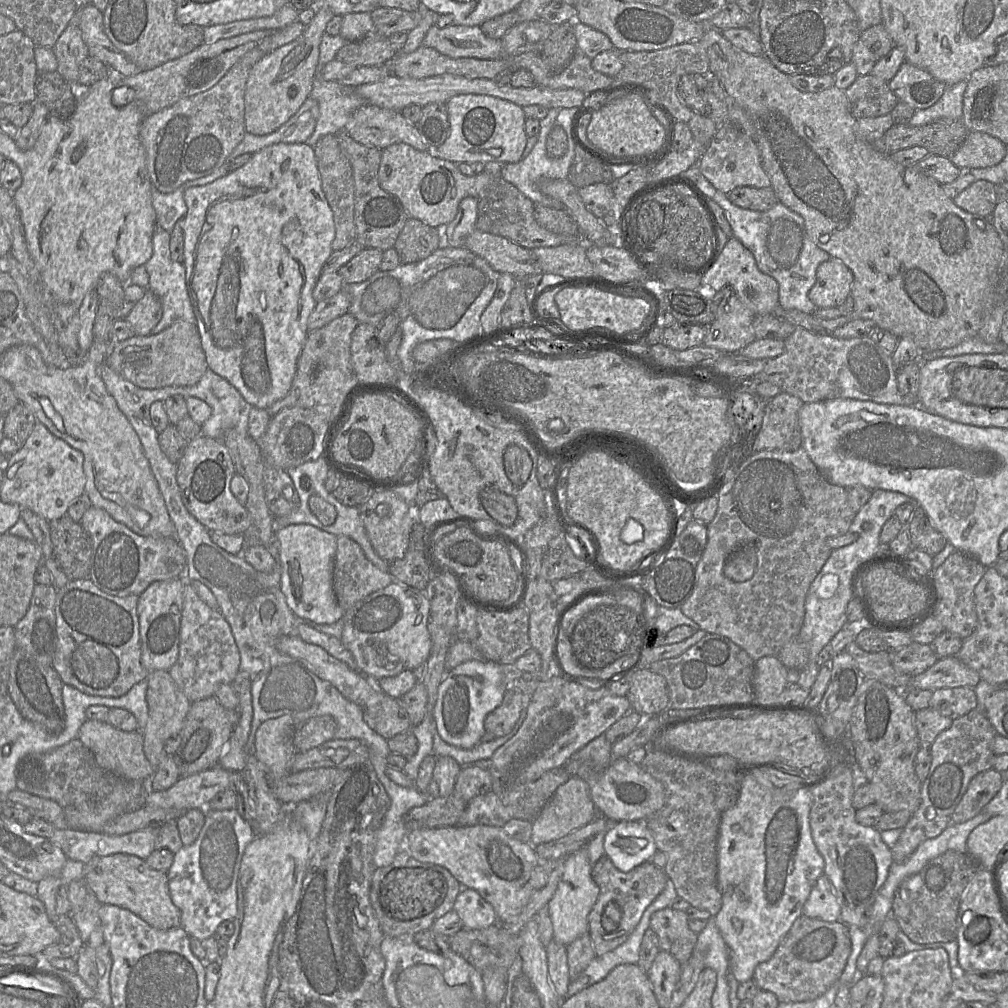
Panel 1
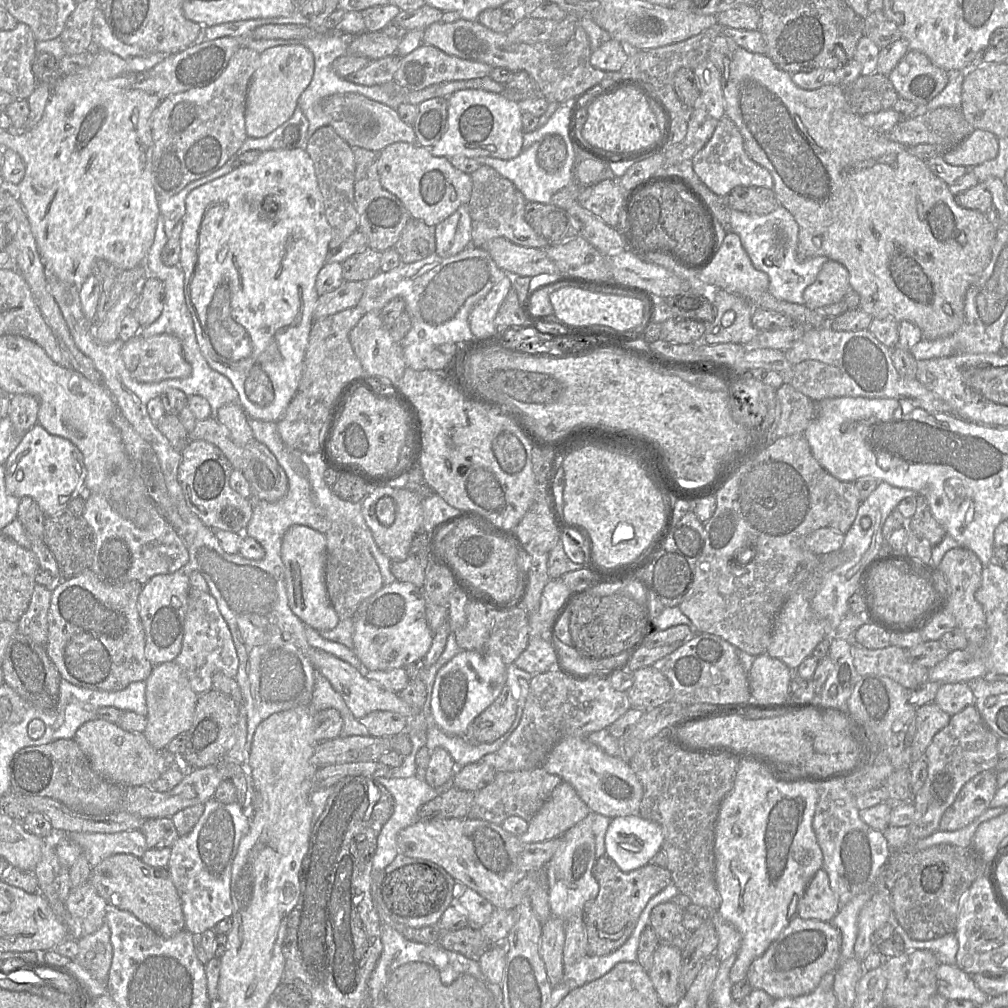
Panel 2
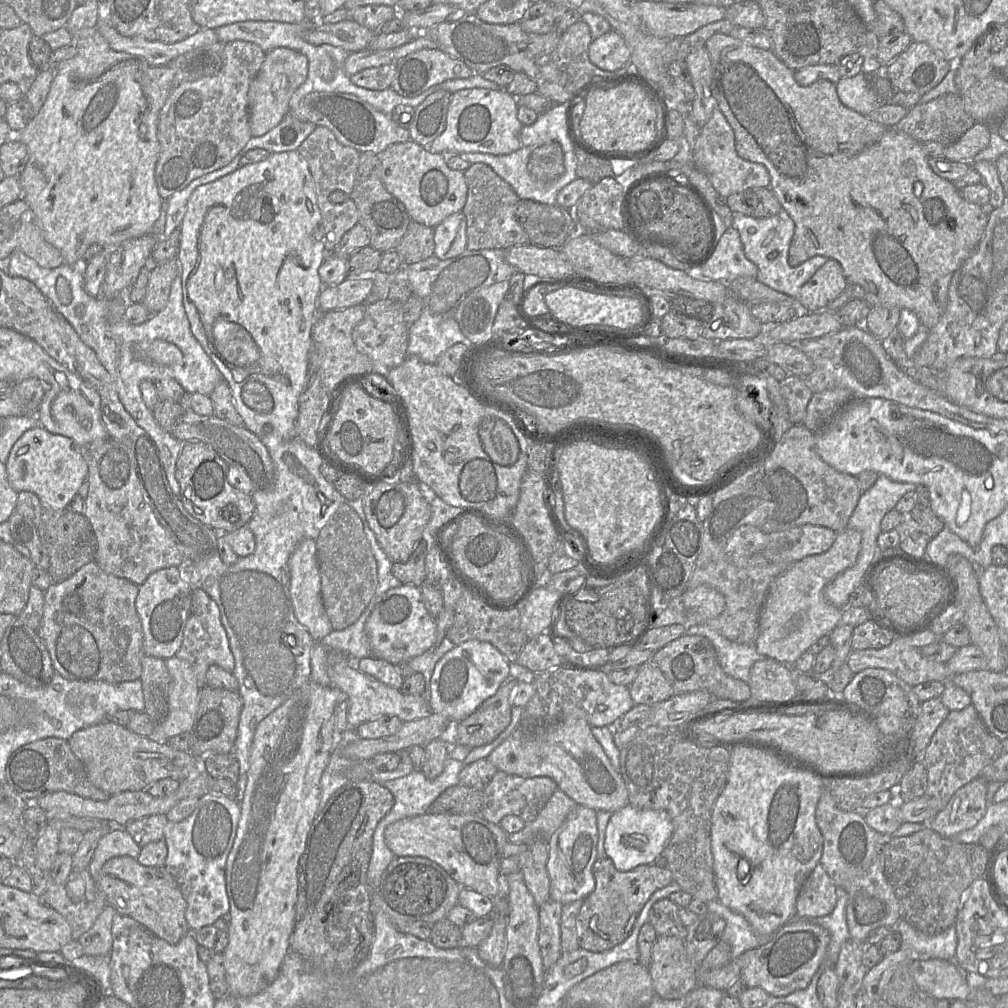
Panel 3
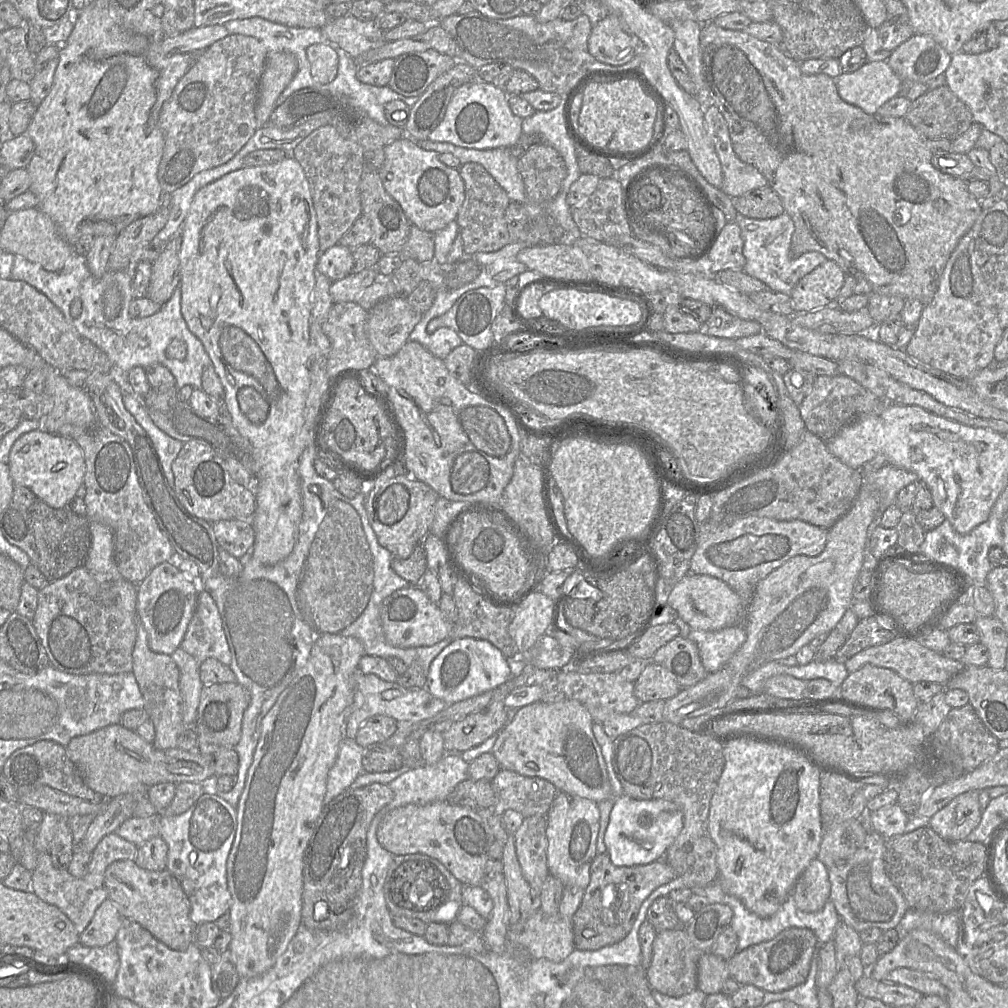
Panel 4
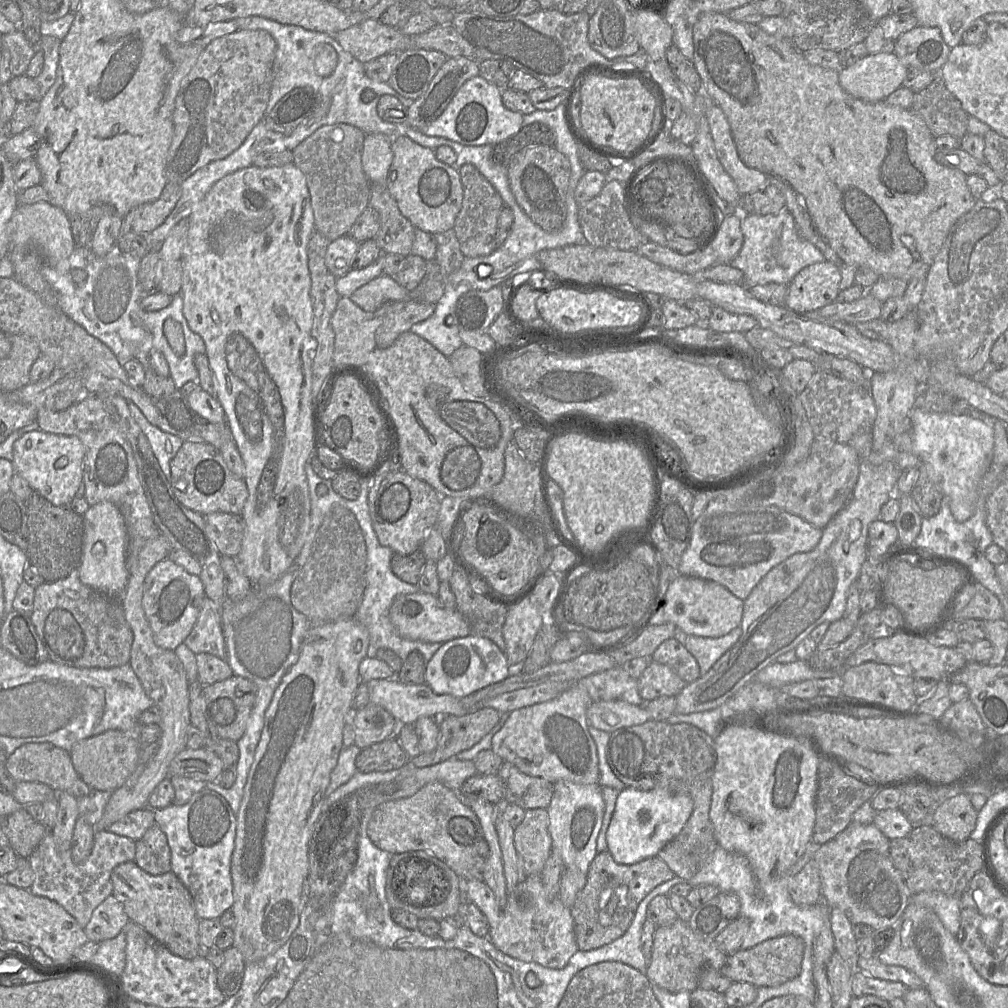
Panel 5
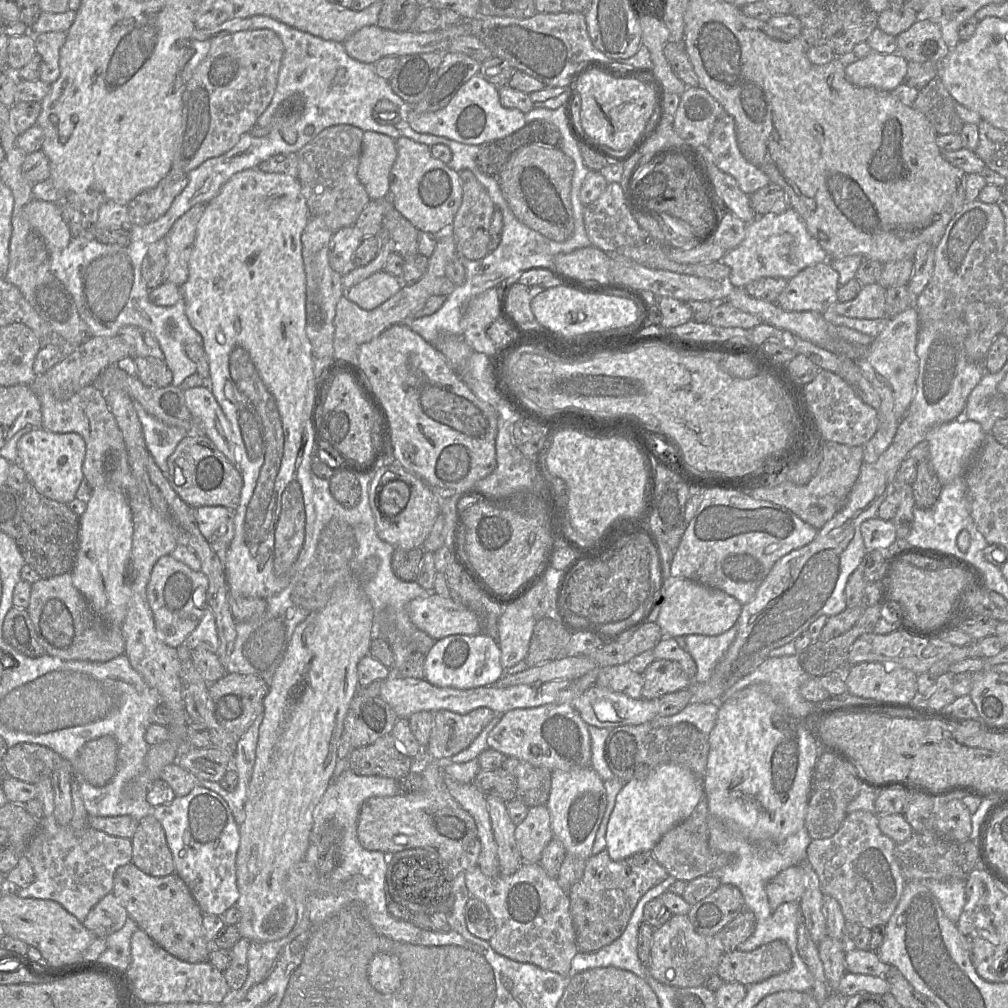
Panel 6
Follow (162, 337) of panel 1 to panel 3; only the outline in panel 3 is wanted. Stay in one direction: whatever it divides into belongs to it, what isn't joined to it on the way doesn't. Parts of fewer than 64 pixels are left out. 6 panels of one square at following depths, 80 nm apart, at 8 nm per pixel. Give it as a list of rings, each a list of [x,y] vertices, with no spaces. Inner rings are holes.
[[[161,339],[142,341],[132,347],[137,360],[162,366],[182,365],[183,353],[173,343]]]

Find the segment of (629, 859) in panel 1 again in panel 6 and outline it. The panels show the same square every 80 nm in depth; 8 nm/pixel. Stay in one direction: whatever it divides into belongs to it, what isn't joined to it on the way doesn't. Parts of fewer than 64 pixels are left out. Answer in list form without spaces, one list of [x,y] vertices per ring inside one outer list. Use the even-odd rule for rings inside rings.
[[[673,763],[657,767],[643,780],[625,782],[616,796],[607,824],[606,847],[609,857],[620,861],[638,852],[651,852],[665,833],[690,817],[703,797],[703,778]]]

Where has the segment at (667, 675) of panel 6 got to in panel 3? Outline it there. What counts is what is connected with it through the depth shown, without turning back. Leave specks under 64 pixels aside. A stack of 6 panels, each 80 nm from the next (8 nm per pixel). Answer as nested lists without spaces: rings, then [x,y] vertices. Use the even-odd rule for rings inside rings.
[[[651,661],[639,666],[638,675],[629,686],[629,692],[634,704],[650,706],[674,695],[669,679]]]

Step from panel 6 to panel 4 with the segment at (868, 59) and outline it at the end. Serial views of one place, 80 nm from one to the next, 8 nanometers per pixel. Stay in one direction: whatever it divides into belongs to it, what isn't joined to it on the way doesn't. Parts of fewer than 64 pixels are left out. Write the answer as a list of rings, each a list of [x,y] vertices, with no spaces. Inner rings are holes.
[[[886,60],[865,62],[854,72],[842,72],[835,82],[843,101],[874,115],[879,107],[899,93],[902,81]]]

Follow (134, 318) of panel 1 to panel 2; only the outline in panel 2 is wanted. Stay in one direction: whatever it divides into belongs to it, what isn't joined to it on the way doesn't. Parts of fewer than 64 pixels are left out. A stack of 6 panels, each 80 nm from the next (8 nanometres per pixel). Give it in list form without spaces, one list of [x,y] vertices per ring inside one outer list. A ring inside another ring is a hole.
[[[147,277],[140,284],[139,303],[130,310],[141,328],[151,325],[161,315],[164,307],[165,288],[161,280]]]

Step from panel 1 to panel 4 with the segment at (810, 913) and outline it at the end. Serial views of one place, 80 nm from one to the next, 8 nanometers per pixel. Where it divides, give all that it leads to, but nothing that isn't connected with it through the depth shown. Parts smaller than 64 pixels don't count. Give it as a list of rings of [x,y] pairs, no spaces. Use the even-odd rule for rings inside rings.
[[[815,858],[793,887],[796,906],[804,912],[821,910],[830,897],[831,884],[827,867]]]

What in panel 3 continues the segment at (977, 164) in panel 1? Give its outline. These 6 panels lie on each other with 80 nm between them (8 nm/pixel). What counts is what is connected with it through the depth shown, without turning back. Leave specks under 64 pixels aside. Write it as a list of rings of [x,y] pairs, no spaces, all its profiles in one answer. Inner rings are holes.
[[[975,123],[955,143],[946,146],[942,156],[951,161],[974,162],[974,157],[985,149],[990,140],[991,127]]]

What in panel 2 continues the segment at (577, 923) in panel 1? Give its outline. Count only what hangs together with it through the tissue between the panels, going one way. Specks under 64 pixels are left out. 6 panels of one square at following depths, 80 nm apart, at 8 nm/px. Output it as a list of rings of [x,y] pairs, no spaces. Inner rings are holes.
[[[590,812],[561,836],[561,845],[546,864],[550,911],[552,916],[564,921],[573,916],[583,917],[585,906],[596,898],[599,891],[599,885],[592,874],[596,861],[592,831],[594,814]]]

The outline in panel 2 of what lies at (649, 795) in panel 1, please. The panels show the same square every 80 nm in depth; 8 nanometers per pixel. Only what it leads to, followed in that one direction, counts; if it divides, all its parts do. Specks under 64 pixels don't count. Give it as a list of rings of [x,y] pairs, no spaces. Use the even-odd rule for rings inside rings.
[[[567,736],[559,740],[541,767],[569,783],[592,813],[602,814],[610,819],[639,813],[643,787],[628,760],[606,754],[586,737]]]

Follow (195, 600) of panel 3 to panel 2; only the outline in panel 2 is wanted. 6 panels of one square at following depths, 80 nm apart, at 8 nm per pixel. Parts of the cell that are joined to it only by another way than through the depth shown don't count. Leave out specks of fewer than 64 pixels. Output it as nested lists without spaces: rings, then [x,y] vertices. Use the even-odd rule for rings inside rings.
[[[190,587],[182,648],[174,661],[185,672],[190,687],[197,695],[212,689],[212,676],[217,672],[230,678],[236,677],[239,659],[233,638],[216,600],[210,593]]]

